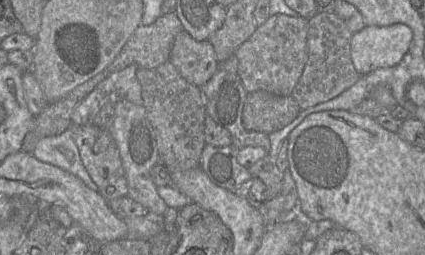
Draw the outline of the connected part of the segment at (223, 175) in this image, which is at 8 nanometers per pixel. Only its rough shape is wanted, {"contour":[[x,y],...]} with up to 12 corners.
{"contour":[[232,146],[203,148],[200,167],[234,192],[252,175]]}

